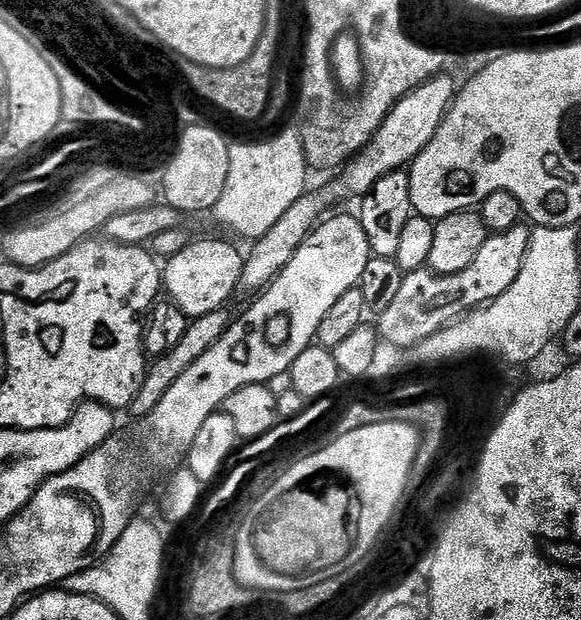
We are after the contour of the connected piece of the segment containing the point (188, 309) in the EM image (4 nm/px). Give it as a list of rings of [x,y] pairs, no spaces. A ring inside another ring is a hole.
[[[201,239],[198,241],[191,241],[187,245],[187,249],[183,249],[183,253],[177,254],[175,257],[171,257],[163,267],[163,291],[166,296],[177,306],[180,311],[184,315],[186,315],[189,319],[198,319],[199,317],[203,317],[207,313],[211,313],[212,311],[220,311],[222,308],[226,306],[225,302],[228,301],[229,298],[232,297],[233,294],[238,294],[240,285],[241,285],[241,271],[245,268],[245,261],[242,255],[242,252],[237,252],[235,248],[232,247],[229,243],[224,243],[221,239]]]

